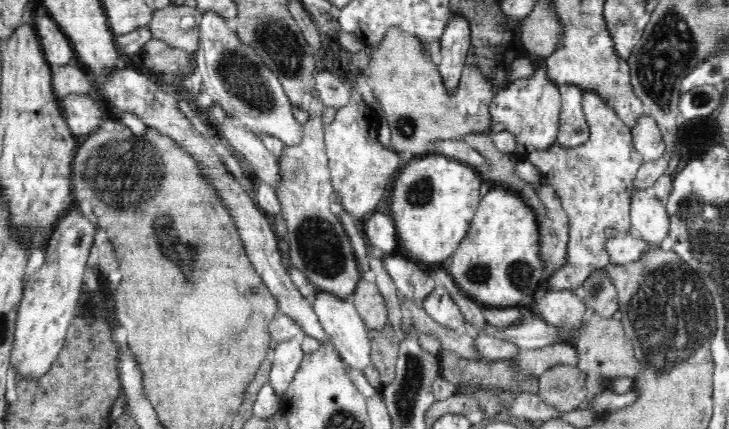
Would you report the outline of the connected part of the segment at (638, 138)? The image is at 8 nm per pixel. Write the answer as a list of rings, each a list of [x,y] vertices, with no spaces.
[[[644,114],[638,124],[631,129],[632,143],[644,158],[643,162],[659,160],[667,150],[666,143],[657,122],[649,114]]]

